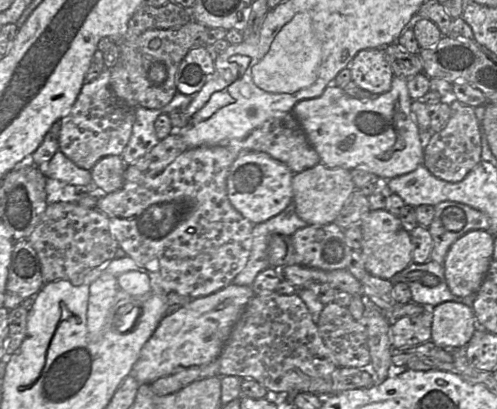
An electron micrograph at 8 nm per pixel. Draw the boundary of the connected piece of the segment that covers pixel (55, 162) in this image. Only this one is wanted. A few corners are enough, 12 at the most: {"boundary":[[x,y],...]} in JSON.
{"boundary":[[59,150],[44,166],[46,179],[75,187],[91,185],[90,171]]}

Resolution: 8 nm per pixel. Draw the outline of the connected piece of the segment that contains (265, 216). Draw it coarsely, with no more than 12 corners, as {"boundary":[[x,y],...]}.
{"boundary":[[265,153],[231,165],[227,198],[260,224],[292,203],[292,172]]}

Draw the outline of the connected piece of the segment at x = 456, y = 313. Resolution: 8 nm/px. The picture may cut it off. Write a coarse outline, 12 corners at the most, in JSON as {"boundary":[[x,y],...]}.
{"boundary":[[443,302],[431,311],[430,341],[464,349],[478,327],[472,308]]}

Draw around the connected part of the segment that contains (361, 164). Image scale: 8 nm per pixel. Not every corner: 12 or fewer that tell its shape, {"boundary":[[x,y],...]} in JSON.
{"boundary":[[407,80],[329,86],[291,114],[329,169],[390,180],[423,163]]}

